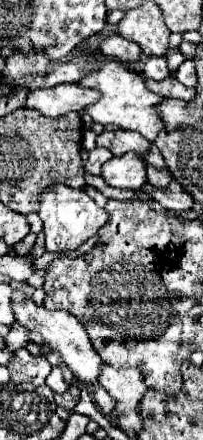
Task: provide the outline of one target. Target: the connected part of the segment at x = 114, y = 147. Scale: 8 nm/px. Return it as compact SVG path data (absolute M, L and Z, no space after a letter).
M104 131L102 135L98 135L96 139L98 147L106 147L112 151L112 155L124 155L128 151L136 153L138 157L146 157L152 143L146 141L140 133L134 131Z

